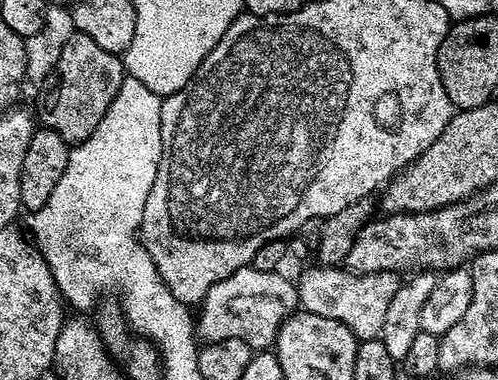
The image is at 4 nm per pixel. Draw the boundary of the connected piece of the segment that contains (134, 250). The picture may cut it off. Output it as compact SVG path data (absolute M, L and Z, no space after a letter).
M126 76L115 99L107 107L107 115L99 119L99 127L86 139L69 150L67 171L59 179L59 187L51 191L51 199L32 214L28 232L41 258L47 263L64 300L74 310L85 311L97 301L100 293L117 289L123 313L149 313L141 305L149 305L149 289L153 277L161 277L156 260L139 240L141 220L145 214L147 195L155 183L157 165L161 161L161 102L162 98L151 87L143 87L139 79Z

